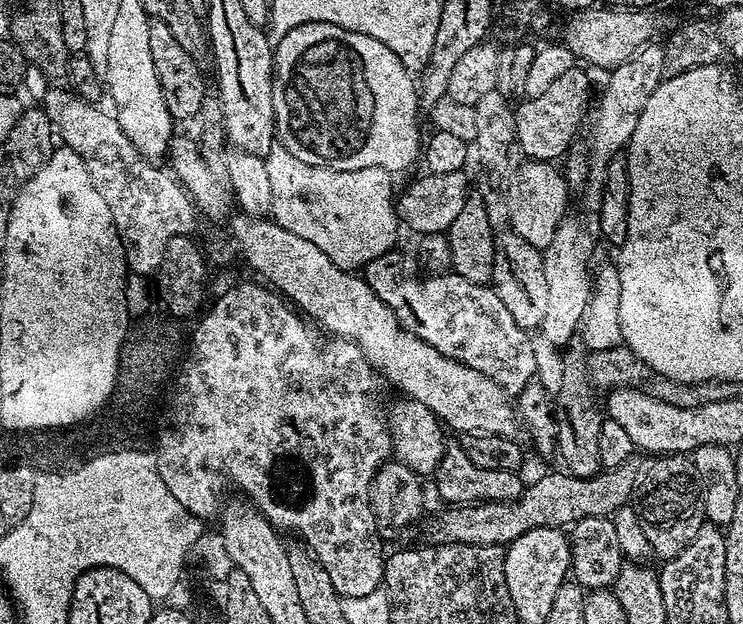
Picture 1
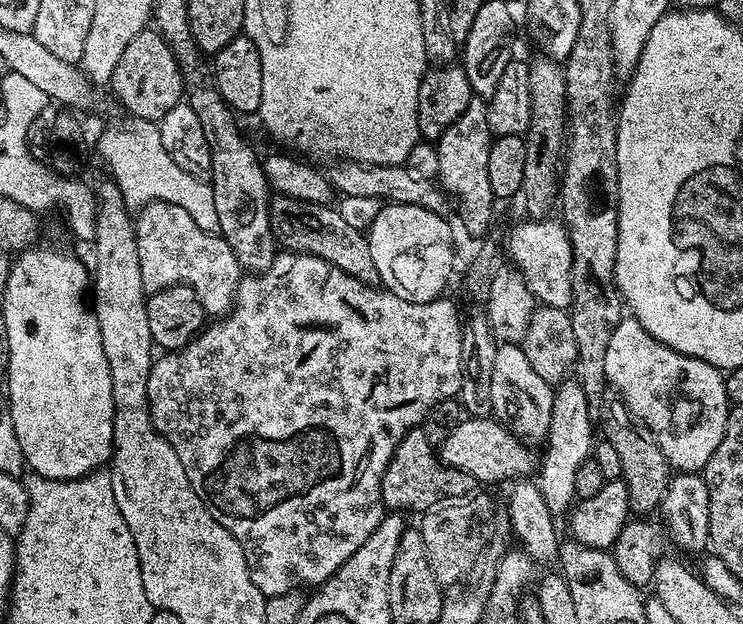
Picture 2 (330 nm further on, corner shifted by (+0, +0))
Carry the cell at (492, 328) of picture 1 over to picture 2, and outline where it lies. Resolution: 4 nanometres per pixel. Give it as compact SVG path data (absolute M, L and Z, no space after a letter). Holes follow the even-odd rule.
M284 250L272 259L265 272L248 274L241 279L237 286L235 303L232 305L231 311L223 319L219 322L212 322L214 324L209 323L185 348L165 351L160 354L164 356L157 355L153 359L150 378L148 379L148 405L150 406L150 418L154 422L156 431L162 434L162 438L166 438L166 442L170 442L170 446L174 446L174 454L178 454L179 460L182 461L182 467L186 470L186 478L190 478L190 486L194 486L194 494L198 494L198 498L202 498L206 510L210 510L210 514L214 514L214 518L218 522L222 522L222 526L226 526L226 530L230 530L230 534L234 534L234 538L242 546L242 550L246 554L250 578L254 582L254 586L258 586L258 590L265 598L297 591L301 586L304 586L300 584L312 584L311 586L323 584L347 562L350 554L354 554L354 550L358 550L358 546L362 546L362 542L366 542L366 538L370 538L370 534L374 534L374 530L378 530L378 526L384 521L386 509L383 502L380 501L380 483L382 482L382 474L386 470L386 466L390 462L398 442L402 442L402 438L410 428L423 425L426 414L435 404L443 400L453 399L462 386L462 342L465 329L462 327L462 316L460 320L460 312L456 309L455 302L448 299L441 298L430 302L422 302L421 304L403 300L388 291L387 288L373 286L371 283L362 281L356 276L346 274L322 258L305 256L302 252Z

